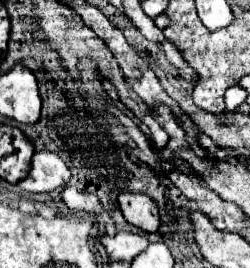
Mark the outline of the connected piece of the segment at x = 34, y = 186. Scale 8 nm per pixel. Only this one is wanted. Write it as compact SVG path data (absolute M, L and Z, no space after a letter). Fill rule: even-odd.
M41 150L33 154L31 172L27 178L19 180L17 186L25 192L51 192L63 188L71 180L71 172L67 164L49 150Z

